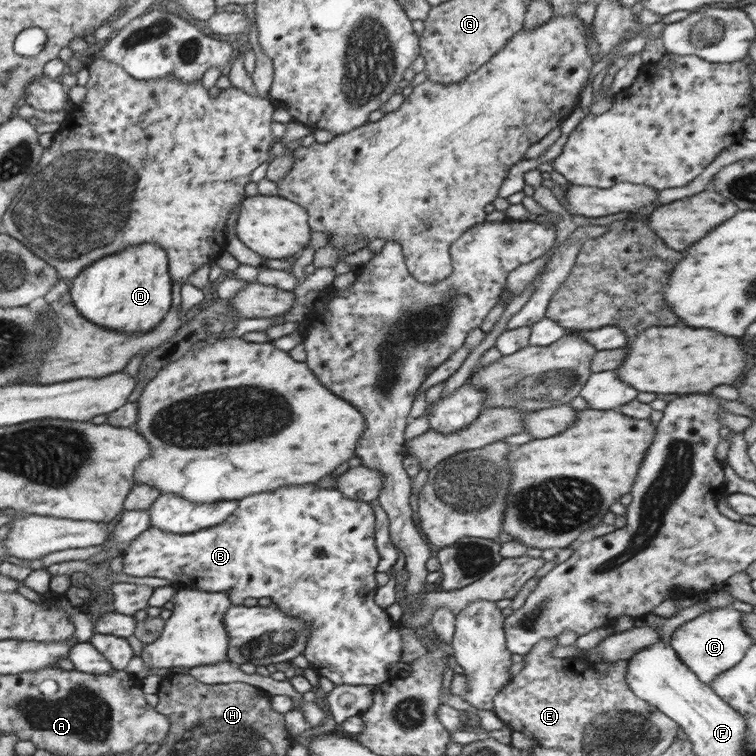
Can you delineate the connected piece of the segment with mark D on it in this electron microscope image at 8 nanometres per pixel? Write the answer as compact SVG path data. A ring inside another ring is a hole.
M157 244L129 246L125 252L105 256L86 266L72 280L73 304L91 322L123 332L147 334L161 324L172 309L173 282L167 252Z

